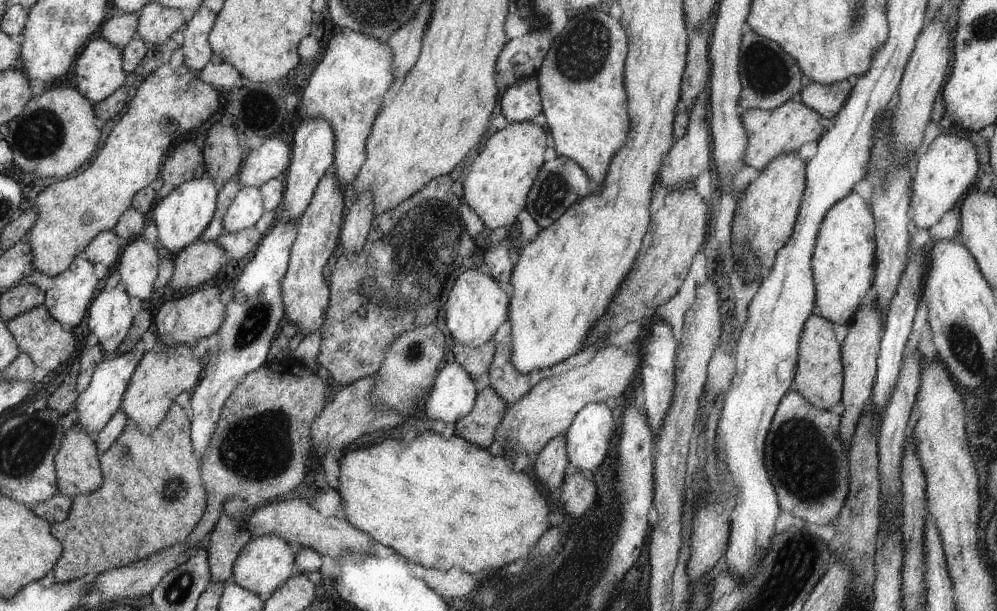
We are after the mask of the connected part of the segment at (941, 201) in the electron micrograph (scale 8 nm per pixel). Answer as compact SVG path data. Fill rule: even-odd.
M963 134L939 135L928 147L925 154L921 154L916 161L915 179L912 181L912 222L919 229L932 228L942 220L942 216L952 210L960 200L962 195L976 182L976 172L978 172L978 155L976 148L968 141L968 137Z

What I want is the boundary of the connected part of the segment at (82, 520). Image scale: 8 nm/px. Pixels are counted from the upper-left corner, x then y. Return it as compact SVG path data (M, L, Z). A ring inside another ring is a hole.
M178 403L150 434L145 434L134 422L128 423L119 439L101 457L104 484L100 492L92 492L92 496L75 496L68 518L63 523L52 524L55 539L63 545L62 556L53 568L57 583L97 576L185 542L208 510L208 492L204 476L200 476L200 458L196 458L192 445L190 420Z

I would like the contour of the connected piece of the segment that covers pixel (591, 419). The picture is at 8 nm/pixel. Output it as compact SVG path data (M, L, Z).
M590 403L575 416L566 432L566 445L570 467L588 475L604 460L614 434L612 412L604 403Z

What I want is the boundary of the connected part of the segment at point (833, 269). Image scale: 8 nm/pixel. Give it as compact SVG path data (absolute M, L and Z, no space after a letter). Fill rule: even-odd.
M852 191L827 212L816 240L814 259L815 303L820 316L838 324L850 324L862 298L875 278L875 215L871 205Z

